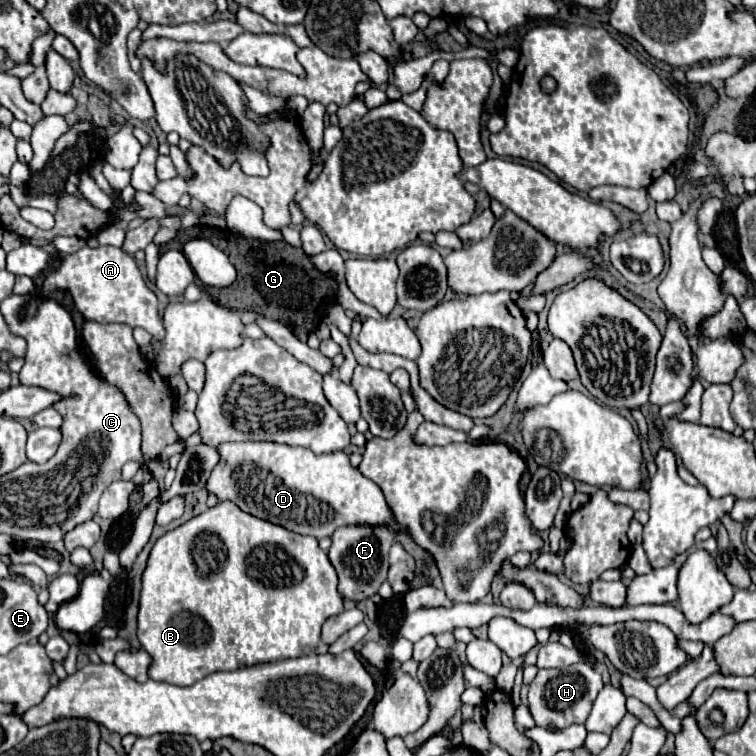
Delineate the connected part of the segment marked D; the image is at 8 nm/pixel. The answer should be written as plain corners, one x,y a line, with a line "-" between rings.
230,442
218,446
220,462
216,464
206,488
208,492
216,494
218,500
232,500
244,512
278,524
296,534
310,534
314,538
332,536
332,532
340,526
386,526
392,534
406,534
410,536
408,526
396,520
388,500
384,498
378,484
366,480
358,468
354,468
344,452
330,452
314,456
306,448
294,448
276,442

